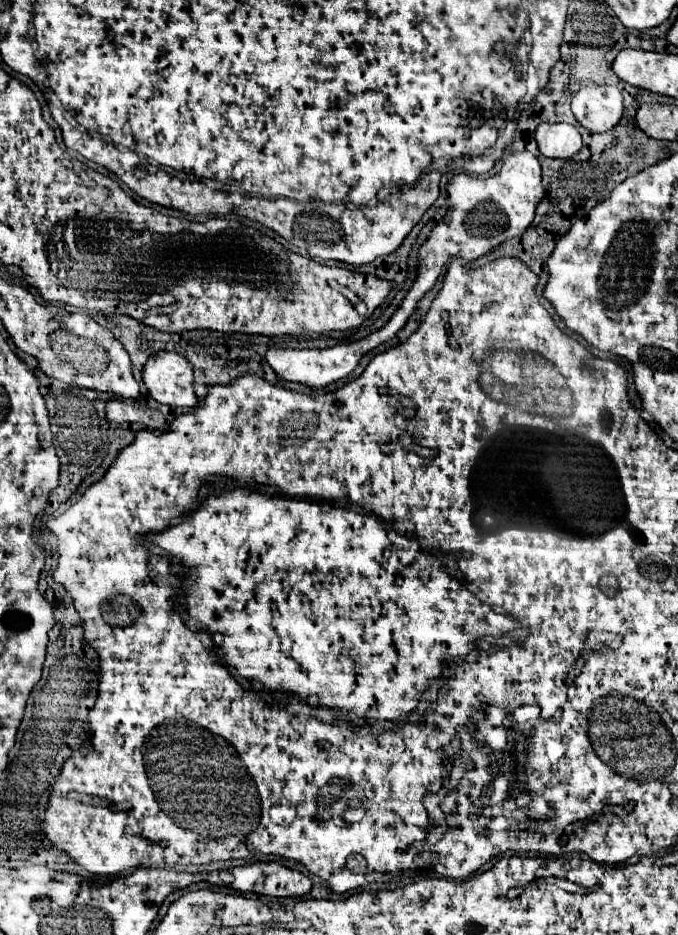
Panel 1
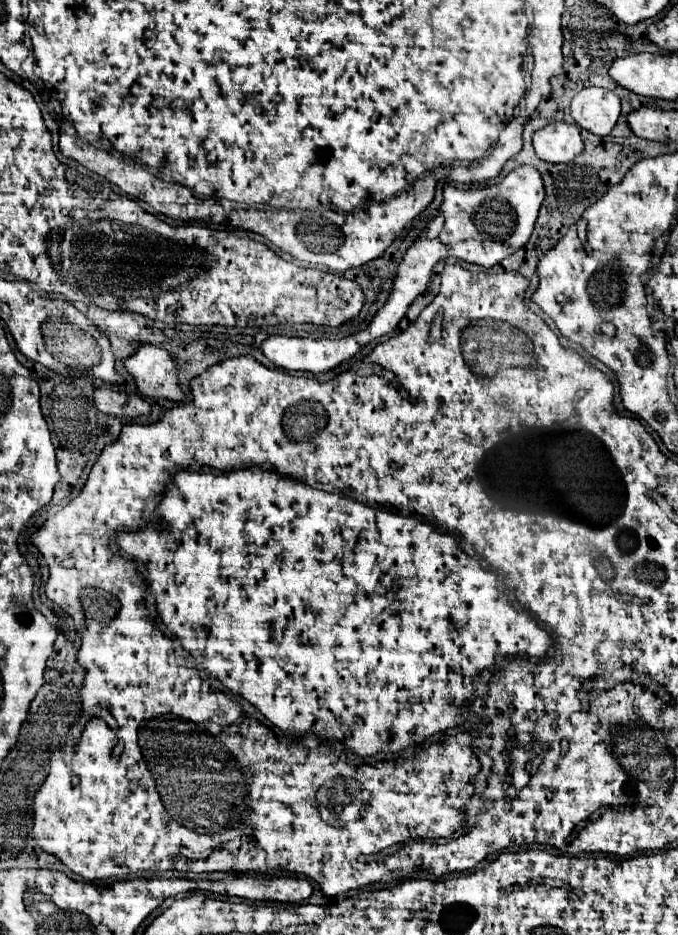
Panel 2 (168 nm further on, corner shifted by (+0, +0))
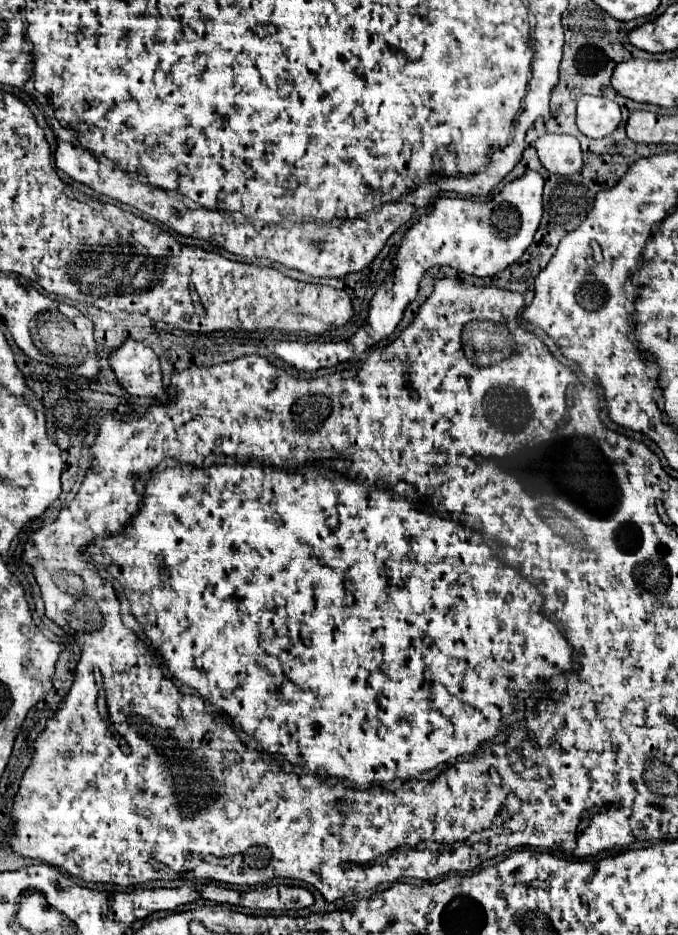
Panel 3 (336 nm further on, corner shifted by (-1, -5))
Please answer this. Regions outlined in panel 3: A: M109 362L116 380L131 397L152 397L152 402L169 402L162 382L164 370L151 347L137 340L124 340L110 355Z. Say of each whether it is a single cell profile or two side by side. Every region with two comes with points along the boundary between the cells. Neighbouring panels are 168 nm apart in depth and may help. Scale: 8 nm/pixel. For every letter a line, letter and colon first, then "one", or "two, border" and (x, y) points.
A: one

